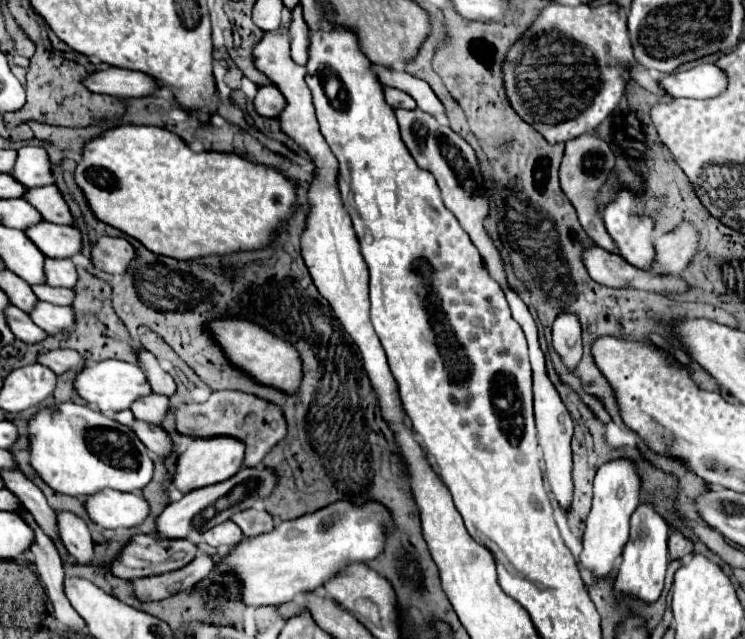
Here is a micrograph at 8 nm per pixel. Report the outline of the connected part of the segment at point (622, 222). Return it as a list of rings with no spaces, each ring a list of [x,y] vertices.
[[[619,190],[611,206],[607,206],[603,224],[625,262],[637,268],[647,268],[653,262],[653,220],[641,214],[641,206],[631,210],[631,194],[627,190]]]

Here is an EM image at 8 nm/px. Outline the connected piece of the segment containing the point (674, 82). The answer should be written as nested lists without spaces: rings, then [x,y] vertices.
[[[701,64],[687,72],[673,72],[657,82],[671,98],[713,98],[727,86],[723,70],[713,64]]]

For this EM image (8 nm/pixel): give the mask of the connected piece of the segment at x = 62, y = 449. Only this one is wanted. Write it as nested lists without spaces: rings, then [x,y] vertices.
[[[65,402],[41,408],[27,422],[29,464],[41,480],[55,492],[67,496],[91,496],[97,490],[113,488],[121,492],[143,490],[153,476],[153,460],[129,426],[123,426],[99,410]]]

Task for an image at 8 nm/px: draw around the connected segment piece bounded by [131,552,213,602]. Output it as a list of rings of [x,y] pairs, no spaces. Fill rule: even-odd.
[[[199,552],[193,562],[187,566],[159,574],[159,576],[147,576],[147,578],[137,578],[131,582],[133,594],[139,602],[155,602],[155,600],[165,600],[173,594],[185,592],[187,588],[195,586],[199,580],[203,580],[209,572],[213,570],[213,558],[205,552]]]

